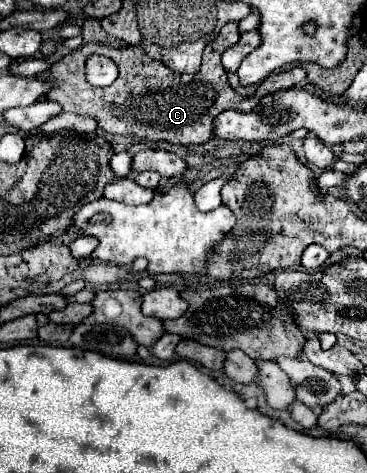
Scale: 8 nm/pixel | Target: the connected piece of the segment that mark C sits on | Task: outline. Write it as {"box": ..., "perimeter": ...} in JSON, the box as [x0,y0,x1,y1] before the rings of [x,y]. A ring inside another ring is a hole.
{"box":[37,24,305,144],"perimeter":[[[225,24],[225,28],[221,28],[221,34],[205,46],[201,70],[197,74],[173,74],[159,60],[151,60],[139,46],[107,48],[99,42],[89,42],[49,66],[45,72],[37,74],[37,78],[55,82],[55,86],[51,86],[51,90],[45,94],[47,100],[61,104],[65,112],[93,116],[97,120],[97,126],[109,134],[145,138],[151,142],[165,140],[171,144],[203,144],[213,136],[213,118],[217,114],[225,110],[237,110],[243,114],[251,112],[263,96],[277,90],[289,90],[305,80],[303,68],[293,68],[283,74],[271,74],[267,82],[261,82],[255,96],[243,98],[229,86],[227,72],[221,66],[221,52],[237,44],[237,40],[237,24]],[[95,52],[111,56],[119,68],[117,80],[107,88],[97,88],[85,78],[85,60]]]}

